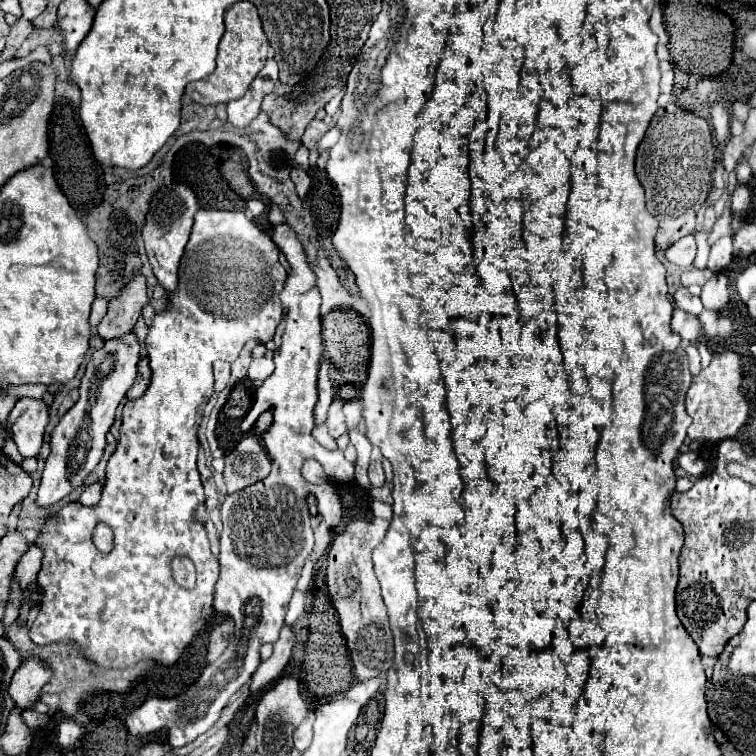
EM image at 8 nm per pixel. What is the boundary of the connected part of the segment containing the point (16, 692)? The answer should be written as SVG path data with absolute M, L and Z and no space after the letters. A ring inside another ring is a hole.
M28 658L10 682L10 696L20 710L30 710L40 700L40 690L48 682L52 672L38 660Z

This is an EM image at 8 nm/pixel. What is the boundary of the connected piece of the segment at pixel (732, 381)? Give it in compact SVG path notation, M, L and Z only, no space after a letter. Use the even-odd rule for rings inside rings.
M722 352L714 354L708 368L700 370L698 376L692 378L692 384L686 392L686 412L692 418L692 424L688 428L690 440L700 442L722 442L726 438L734 438L736 432L742 428L742 424L748 418L748 402L746 396L740 392L742 372L740 372L740 358L734 352ZM716 376L716 384L712 380Z

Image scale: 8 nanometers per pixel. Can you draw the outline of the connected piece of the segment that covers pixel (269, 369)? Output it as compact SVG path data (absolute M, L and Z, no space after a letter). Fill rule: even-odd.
M256 358L252 360L250 364L250 372L248 372L248 378L254 380L256 384L260 384L264 378L268 378L270 374L274 372L274 362L270 358Z

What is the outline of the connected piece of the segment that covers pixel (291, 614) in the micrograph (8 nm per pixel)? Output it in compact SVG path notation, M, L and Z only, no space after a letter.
M296 590L294 596L292 596L292 600L290 600L290 608L288 608L288 614L286 614L286 624L292 626L302 612L304 612L304 594L300 594Z

